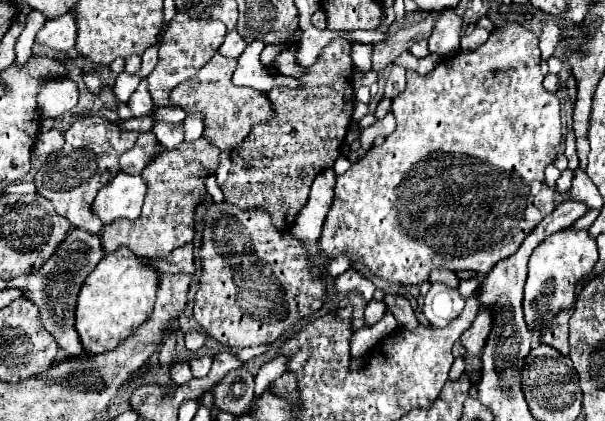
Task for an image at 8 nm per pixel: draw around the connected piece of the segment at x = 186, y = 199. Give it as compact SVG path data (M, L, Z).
M204 138L196 142L182 144L176 150L164 150L142 170L142 178L148 186L148 194L142 206L142 214L136 220L118 218L102 228L102 246L108 254L116 252L120 246L132 248L134 254L146 256L150 260L166 258L174 248L192 242L196 234L194 216L198 204L206 198L206 180L216 172L220 160L220 150L208 144Z

